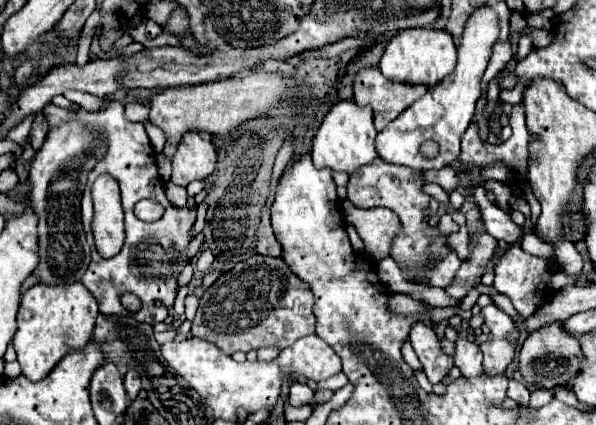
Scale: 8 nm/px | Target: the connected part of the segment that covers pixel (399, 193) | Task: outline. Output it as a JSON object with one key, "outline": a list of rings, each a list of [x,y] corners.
{"outline":[[[382,158],[374,160],[372,164],[366,164],[366,168],[360,168],[358,172],[350,174],[350,182],[348,182],[348,200],[356,206],[356,208],[374,208],[374,206],[384,206],[390,208],[398,214],[400,222],[402,222],[402,230],[400,234],[394,238],[392,242],[392,252],[390,256],[398,262],[398,264],[408,264],[410,268],[418,268],[422,266],[428,258],[440,258],[442,254],[446,254],[450,250],[450,246],[446,244],[446,238],[442,236],[440,242],[434,242],[432,252],[428,254],[428,244],[432,242],[432,238],[438,238],[440,232],[438,228],[428,228],[428,222],[422,214],[422,210],[428,206],[430,196],[422,192],[422,180],[418,180],[418,176],[414,176],[416,170],[406,168],[406,166],[398,166],[398,164],[390,164],[384,162]]]}

